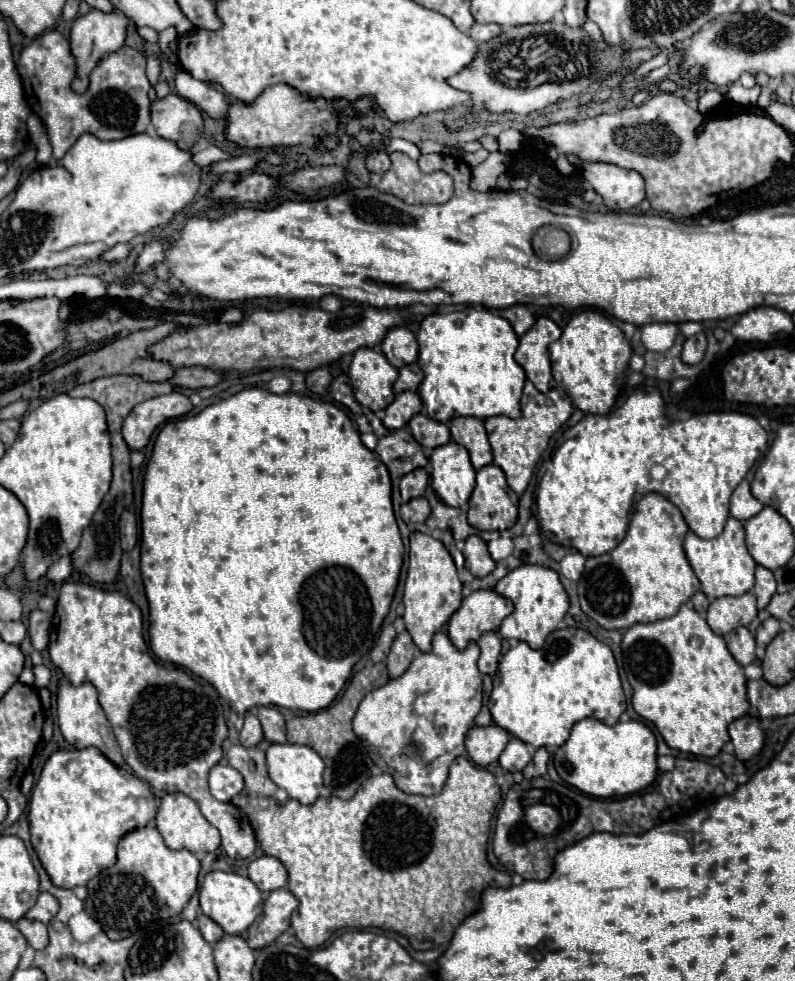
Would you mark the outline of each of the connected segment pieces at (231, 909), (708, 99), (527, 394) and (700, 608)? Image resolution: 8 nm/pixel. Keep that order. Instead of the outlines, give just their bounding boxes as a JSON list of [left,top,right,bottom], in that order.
[[200,871,262,935],[698,90,723,114],[486,381,572,495],[690,591,710,615]]

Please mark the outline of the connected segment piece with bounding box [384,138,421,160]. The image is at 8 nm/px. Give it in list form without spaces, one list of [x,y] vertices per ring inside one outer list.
[[[393,138],[389,140],[384,148],[388,155],[398,151],[407,154],[414,160],[418,160],[421,155],[419,148],[414,143],[402,138]]]

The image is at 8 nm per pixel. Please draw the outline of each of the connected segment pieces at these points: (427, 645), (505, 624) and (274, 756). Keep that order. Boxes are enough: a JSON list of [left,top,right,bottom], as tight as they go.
[[404,533,463,651],[496,565,570,649],[266,743,324,805]]

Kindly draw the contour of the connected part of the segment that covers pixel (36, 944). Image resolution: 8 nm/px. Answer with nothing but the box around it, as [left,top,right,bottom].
[16,919,48,949]

